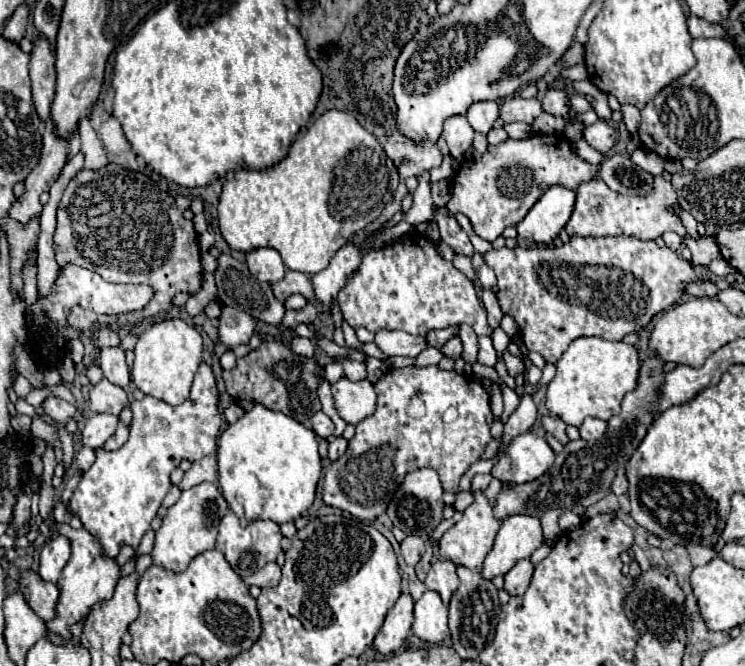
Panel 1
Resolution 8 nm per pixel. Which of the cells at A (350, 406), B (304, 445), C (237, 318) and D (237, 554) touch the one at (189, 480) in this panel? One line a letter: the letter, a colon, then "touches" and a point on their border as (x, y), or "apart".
A: apart
B: touches (217, 468)
C: apart
D: apart

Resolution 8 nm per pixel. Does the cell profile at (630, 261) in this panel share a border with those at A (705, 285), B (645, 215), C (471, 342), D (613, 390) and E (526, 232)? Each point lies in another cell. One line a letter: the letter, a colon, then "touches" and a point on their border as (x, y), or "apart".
A: touches (688, 283)
B: touches (619, 235)
C: apart
D: touches (586, 335)
E: touches (542, 244)

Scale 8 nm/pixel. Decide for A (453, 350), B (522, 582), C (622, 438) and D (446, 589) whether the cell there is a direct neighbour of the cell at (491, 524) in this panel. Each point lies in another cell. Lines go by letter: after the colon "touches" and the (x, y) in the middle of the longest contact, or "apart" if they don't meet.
A: apart
B: apart
C: touches (495, 514)
D: touches (447, 559)

